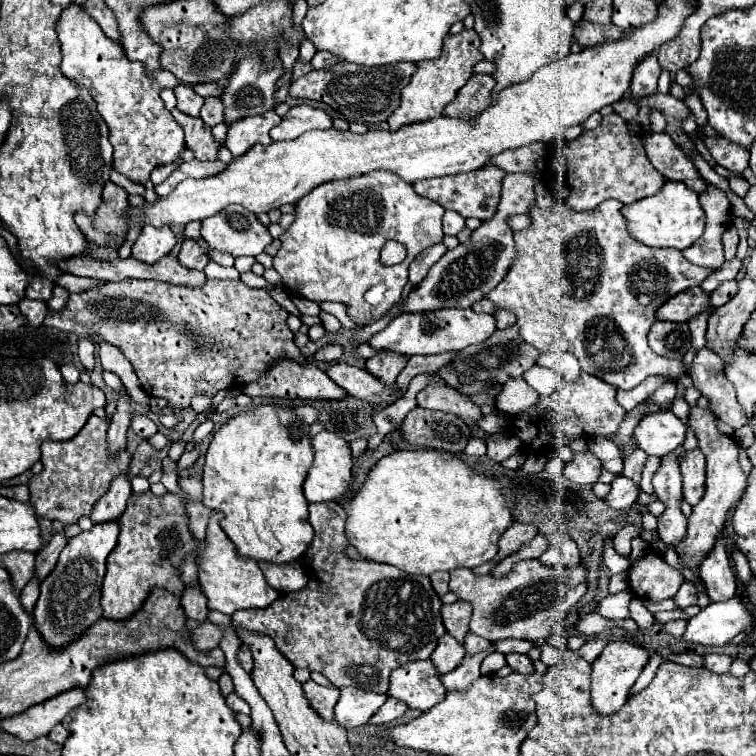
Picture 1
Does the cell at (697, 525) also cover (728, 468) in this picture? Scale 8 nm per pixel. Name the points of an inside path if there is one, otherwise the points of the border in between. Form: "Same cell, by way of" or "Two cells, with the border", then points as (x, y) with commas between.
Same cell, by way of (710, 497)

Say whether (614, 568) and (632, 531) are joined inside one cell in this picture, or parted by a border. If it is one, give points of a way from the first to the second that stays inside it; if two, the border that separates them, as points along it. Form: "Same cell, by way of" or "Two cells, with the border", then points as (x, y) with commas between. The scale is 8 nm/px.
Two cells, with the border (614, 537), (615, 539), (613, 541), (613, 545), (616, 552), (618, 552), (620, 556), (629, 558)

